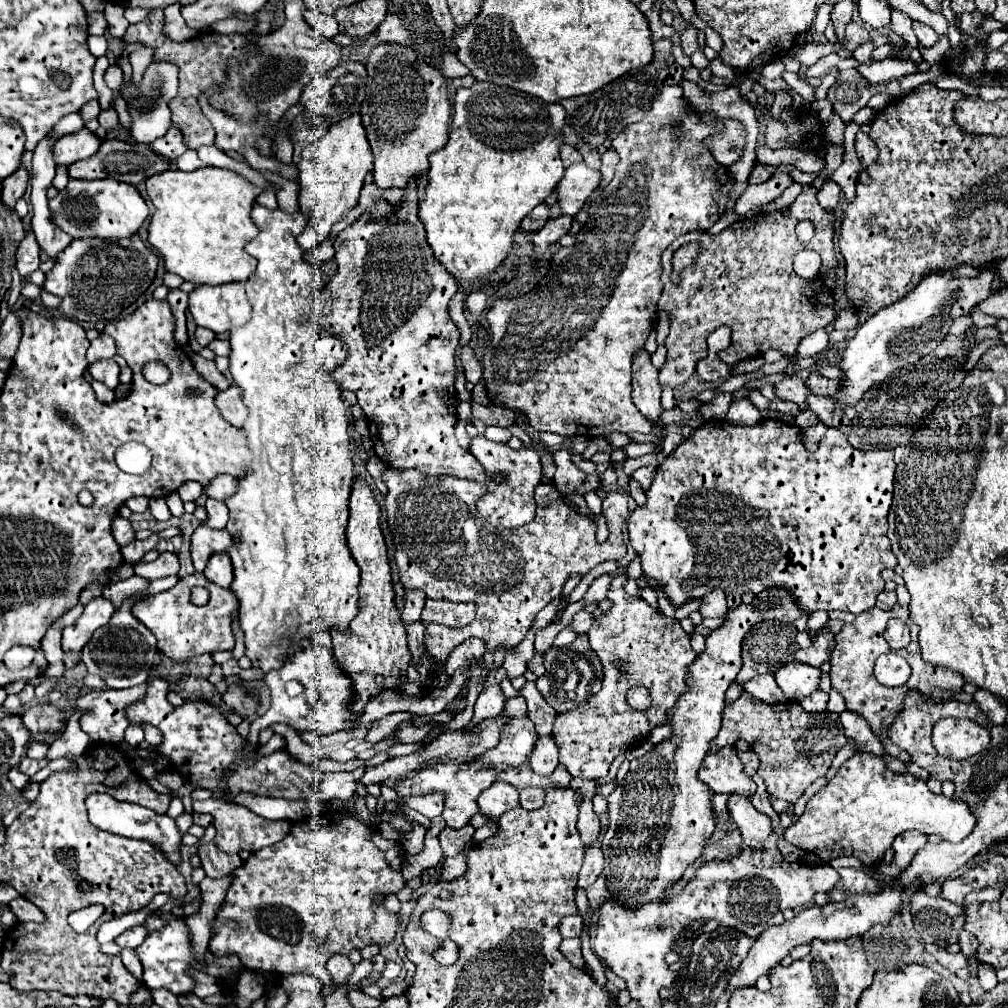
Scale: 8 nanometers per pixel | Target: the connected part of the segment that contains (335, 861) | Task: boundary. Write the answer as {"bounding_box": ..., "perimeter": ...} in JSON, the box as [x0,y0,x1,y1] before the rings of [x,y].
{"bounding_box":[209,812,405,986],"perimeter":[[[349,812],[333,814],[321,822],[321,814],[291,824],[281,844],[253,852],[235,872],[233,882],[211,924],[209,948],[215,956],[239,956],[247,970],[267,970],[277,974],[311,974],[325,986],[331,986],[327,960],[333,954],[349,954],[369,944],[387,946],[395,942],[401,930],[397,912],[389,912],[385,904],[377,904],[375,896],[389,896],[405,886],[401,872],[393,870],[385,854],[371,840],[373,830],[361,824]]]}

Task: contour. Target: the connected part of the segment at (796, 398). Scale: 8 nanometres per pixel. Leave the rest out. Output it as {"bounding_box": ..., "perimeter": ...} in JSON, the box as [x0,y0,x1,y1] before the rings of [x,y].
{"bounding_box":[775,376,809,412],"perimeter":[[[791,376],[791,378],[785,378],[785,380],[777,382],[777,384],[775,384],[775,396],[781,398],[781,400],[795,402],[801,412],[807,410],[809,388],[805,386],[805,380],[801,380],[801,378],[797,378],[797,376]]]}

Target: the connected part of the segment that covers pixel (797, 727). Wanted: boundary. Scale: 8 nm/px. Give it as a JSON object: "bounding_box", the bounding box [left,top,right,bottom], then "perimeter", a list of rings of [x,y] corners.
{"bounding_box":[711,700,847,804],"perimeter":[[[735,700],[725,708],[723,726],[717,738],[711,742],[711,750],[717,752],[725,746],[735,746],[737,740],[749,742],[751,750],[759,756],[757,774],[765,780],[769,794],[789,804],[795,804],[809,784],[827,774],[837,750],[847,744],[839,714],[827,710],[809,714],[797,702],[781,702],[769,706],[763,702],[755,704],[747,700]]]}

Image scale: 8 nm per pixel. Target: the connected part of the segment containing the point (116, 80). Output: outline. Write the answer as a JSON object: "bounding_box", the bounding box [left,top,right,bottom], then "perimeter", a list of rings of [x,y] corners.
{"bounding_box":[105,64,123,90],"perimeter":[[[111,64],[105,72],[105,84],[111,88],[111,90],[117,90],[121,84],[123,84],[123,70],[121,66],[117,64]]]}

